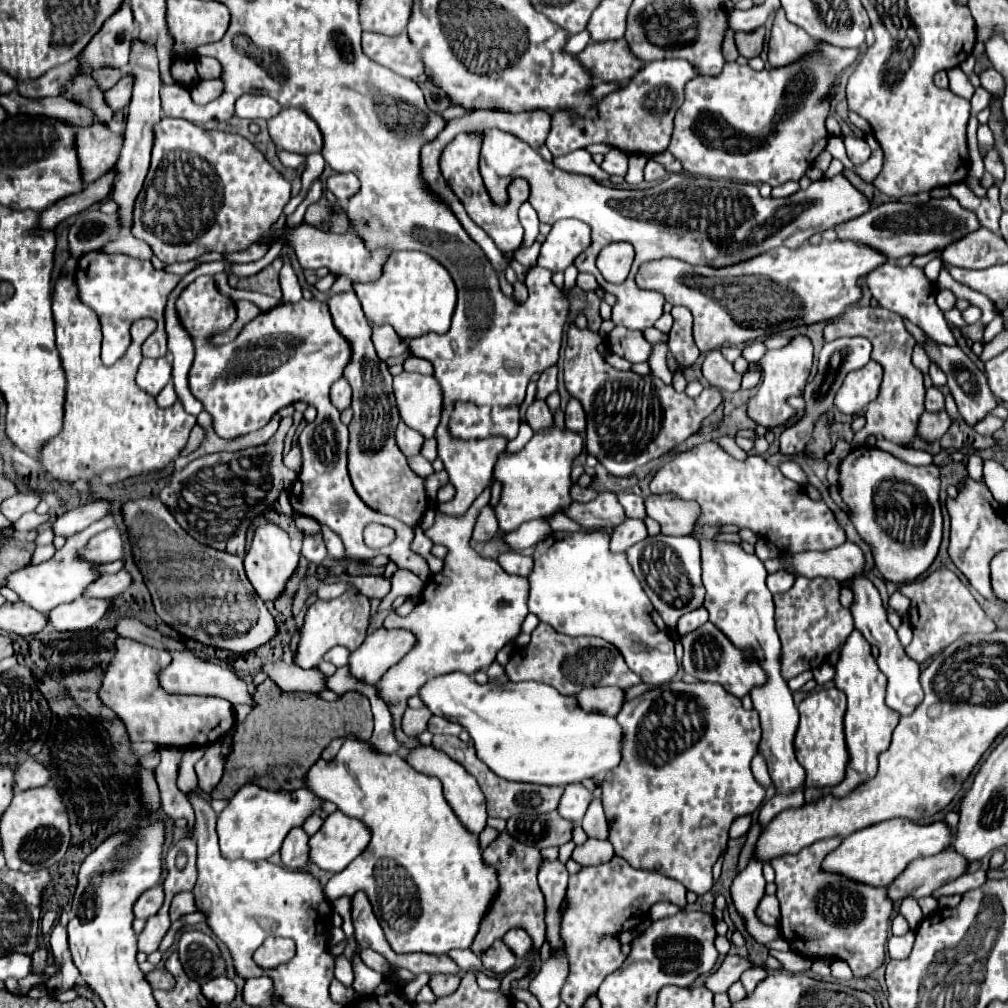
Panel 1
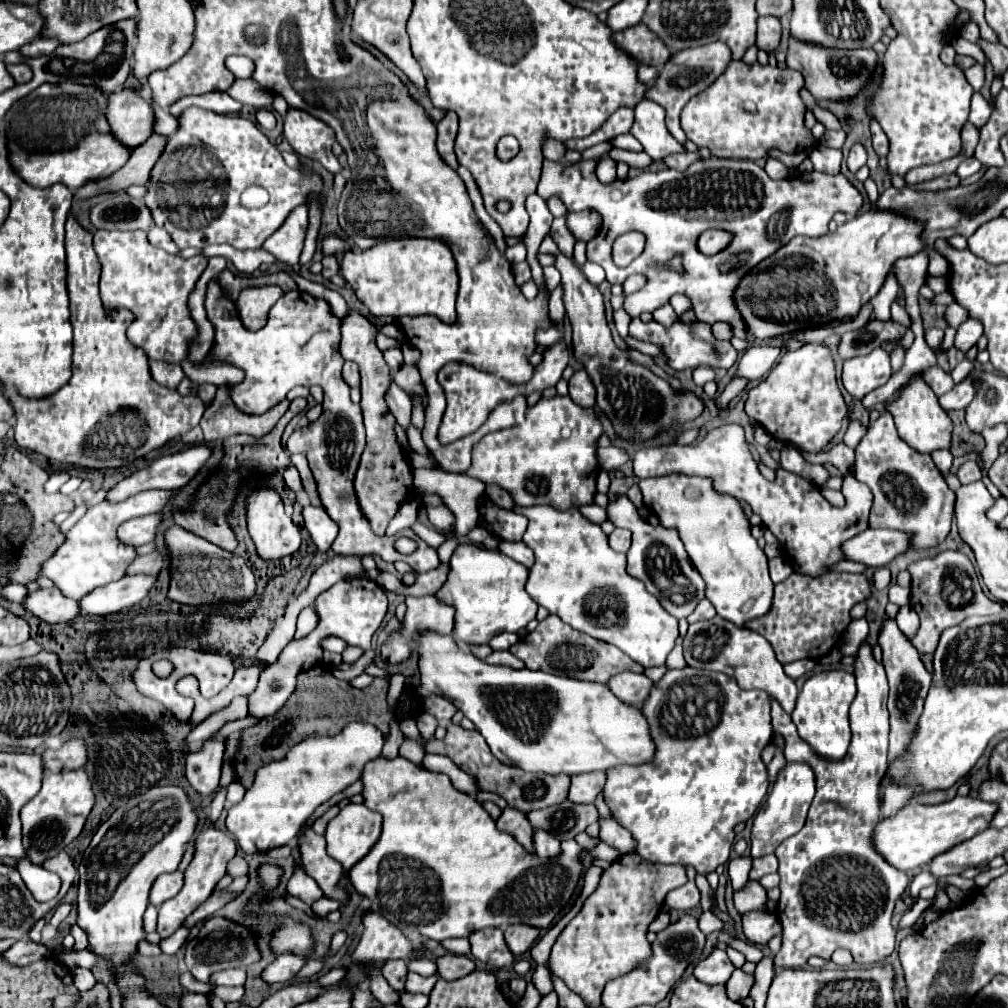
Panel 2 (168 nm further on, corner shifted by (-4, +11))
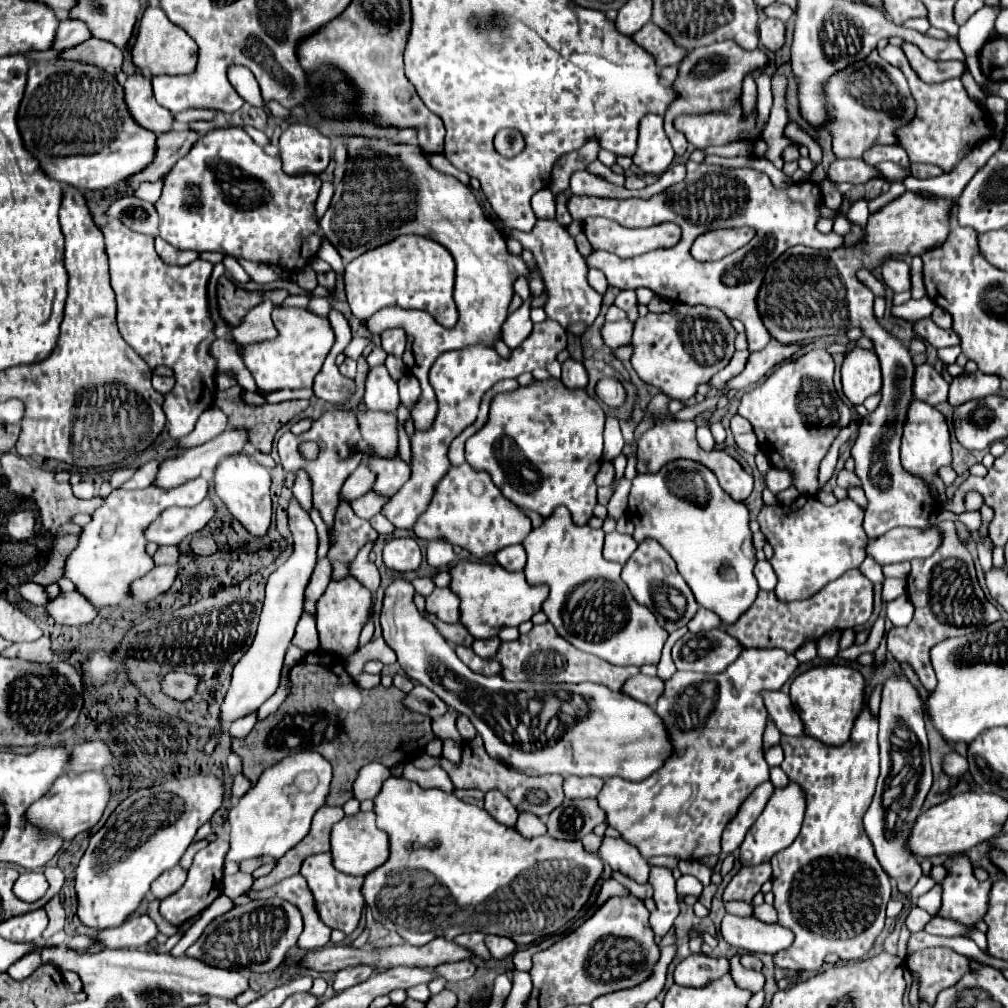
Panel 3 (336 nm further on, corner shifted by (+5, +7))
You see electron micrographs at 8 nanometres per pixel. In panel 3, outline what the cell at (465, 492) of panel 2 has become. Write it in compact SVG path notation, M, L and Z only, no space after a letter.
M405 432L399 434L399 458L407 464L411 464L411 448L409 448L409 438Z

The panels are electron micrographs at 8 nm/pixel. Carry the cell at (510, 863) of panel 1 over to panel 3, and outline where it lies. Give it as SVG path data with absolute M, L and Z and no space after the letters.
M491 790L485 794L485 810L499 822L509 828L515 828L517 824L517 810L511 806L511 802L497 790Z

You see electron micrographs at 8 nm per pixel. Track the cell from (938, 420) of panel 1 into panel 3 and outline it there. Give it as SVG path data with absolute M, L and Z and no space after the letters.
M973 372L973 374L961 374L957 378L953 378L951 388L949 388L949 398L947 402L957 408L961 404L965 404L967 400L973 398L983 398L987 394L993 394L999 390L999 376L991 376L991 374L983 374L983 372Z

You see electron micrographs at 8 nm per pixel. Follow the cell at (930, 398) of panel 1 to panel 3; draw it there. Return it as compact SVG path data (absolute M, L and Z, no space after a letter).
M921 364L915 368L913 398L937 406L947 400L947 390L949 390L949 382L933 366Z

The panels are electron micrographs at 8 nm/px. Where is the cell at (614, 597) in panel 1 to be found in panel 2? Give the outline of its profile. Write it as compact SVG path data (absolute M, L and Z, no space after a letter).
M516 506L515 512L524 514L530 524L524 534L524 542L534 550L536 562L530 568L530 576L526 582L526 592L534 598L540 606L544 606L550 614L560 616L572 628L608 644L614 644L624 654L628 654L634 662L648 666L664 666L666 656L674 648L678 638L678 620L672 618L646 588L642 588L640 580L634 580L626 572L626 556L614 552L608 546L608 536L602 528L580 514L578 508L556 510L554 506Z

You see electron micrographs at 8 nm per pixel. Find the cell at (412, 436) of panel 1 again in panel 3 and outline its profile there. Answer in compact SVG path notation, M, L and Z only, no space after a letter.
M385 366L369 368L365 384L365 406L379 412L397 412L399 394L397 382L389 376Z

